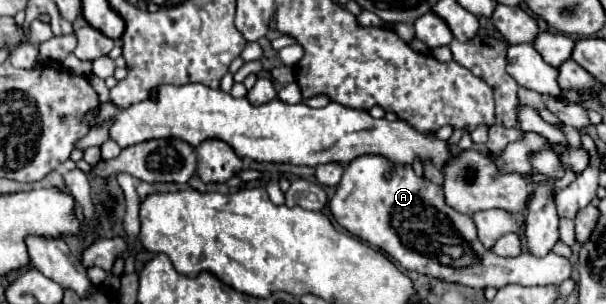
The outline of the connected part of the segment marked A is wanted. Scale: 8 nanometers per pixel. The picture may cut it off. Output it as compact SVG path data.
M360 155L354 161L350 161L344 169L342 181L336 187L336 193L332 197L332 217L340 227L344 227L348 233L360 237L362 241L378 247L388 257L392 257L396 263L400 263L406 271L418 271L426 277L458 283L464 287L504 287L504 285L560 285L564 279L570 277L572 265L566 257L560 257L556 253L548 253L546 257L534 257L532 253L522 253L518 257L498 257L490 249L484 249L482 243L476 237L476 225L470 215L458 213L456 209L448 207L444 201L444 193L438 185L432 181L418 177L410 165L394 165L384 155Z

